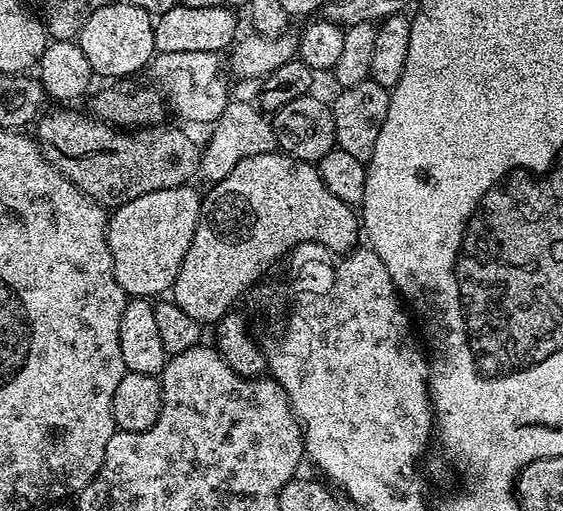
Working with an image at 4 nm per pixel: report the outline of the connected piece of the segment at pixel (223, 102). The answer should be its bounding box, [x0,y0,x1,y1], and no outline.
[147,52,231,124]

